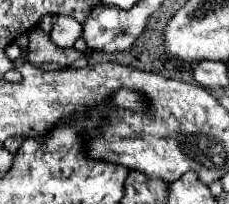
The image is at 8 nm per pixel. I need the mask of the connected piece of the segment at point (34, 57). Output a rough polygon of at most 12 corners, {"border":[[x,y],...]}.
{"border":[[41,27],[29,31],[29,57],[33,65],[71,65],[81,51],[57,47]]}

